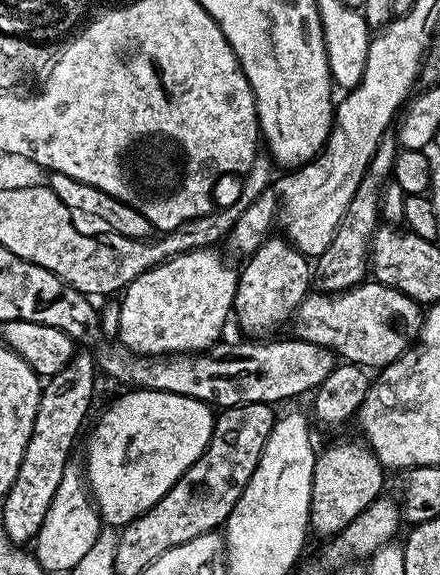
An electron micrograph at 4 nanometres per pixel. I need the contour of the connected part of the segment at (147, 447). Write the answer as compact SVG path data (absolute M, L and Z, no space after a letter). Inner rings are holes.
M153 389L123 391L98 417L83 463L102 522L119 529L155 506L207 449L215 418L210 404L191 396Z

